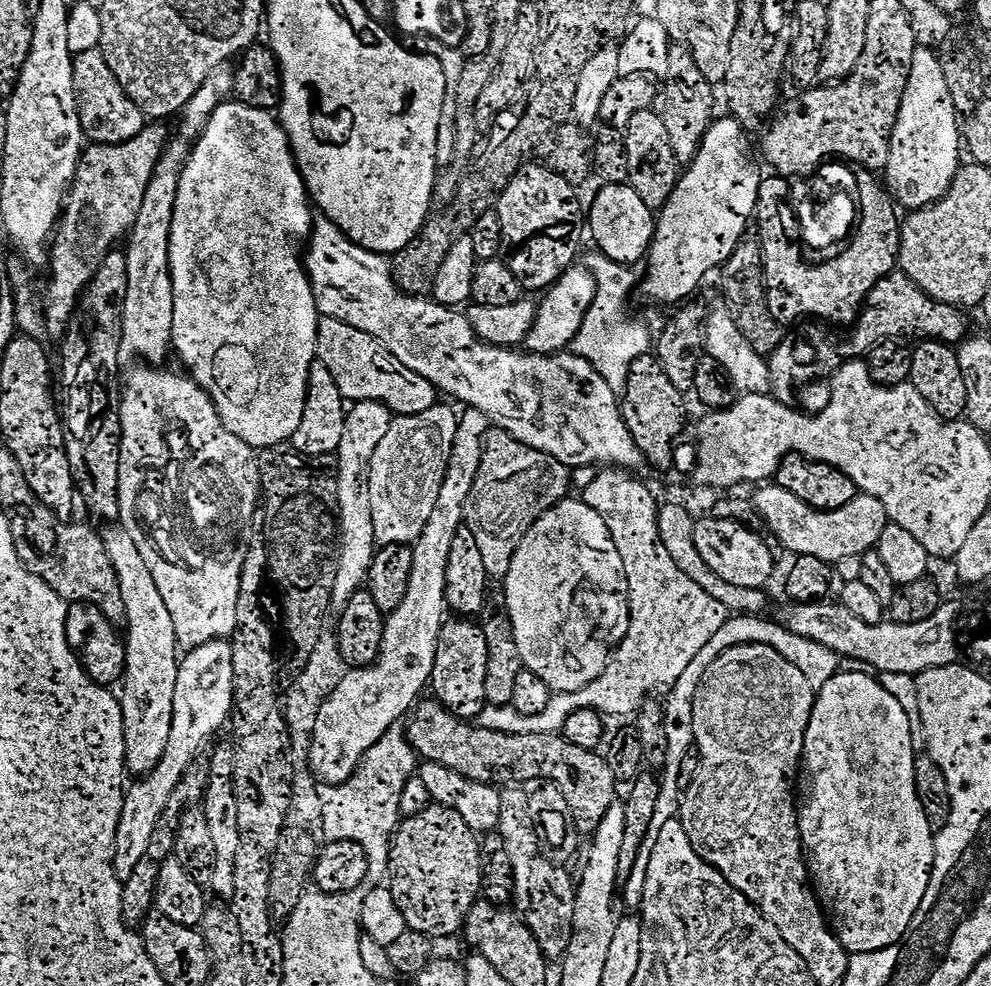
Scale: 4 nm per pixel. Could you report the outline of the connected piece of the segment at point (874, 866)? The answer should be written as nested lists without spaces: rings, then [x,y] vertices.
[[[856,670],[860,672],[840,672],[837,676],[832,676],[820,688],[820,693],[816,696],[816,701],[812,704],[812,713],[808,716],[808,725],[804,728],[804,760],[802,756],[802,768],[808,771],[808,797],[802,800],[798,808],[798,829],[800,833],[800,843],[806,853],[807,859],[810,861],[810,876],[814,881],[814,891],[826,913],[827,919],[830,921],[830,927],[836,933],[836,937],[840,939],[840,945],[845,948],[850,954],[867,954],[869,952],[881,952],[884,948],[889,948],[891,944],[896,944],[902,937],[908,935],[908,928],[912,925],[912,920],[918,914],[918,910],[925,901],[924,895],[928,890],[930,882],[930,873],[934,870],[934,865],[937,863],[935,851],[924,849],[924,832],[929,831],[928,819],[922,810],[922,802],[916,793],[916,783],[914,782],[914,766],[916,765],[916,757],[918,749],[912,745],[912,732],[914,726],[906,718],[906,710],[902,710],[902,706],[898,706],[898,698],[894,698],[894,694],[890,694],[884,689],[883,683],[875,675],[869,674],[864,670]]]

